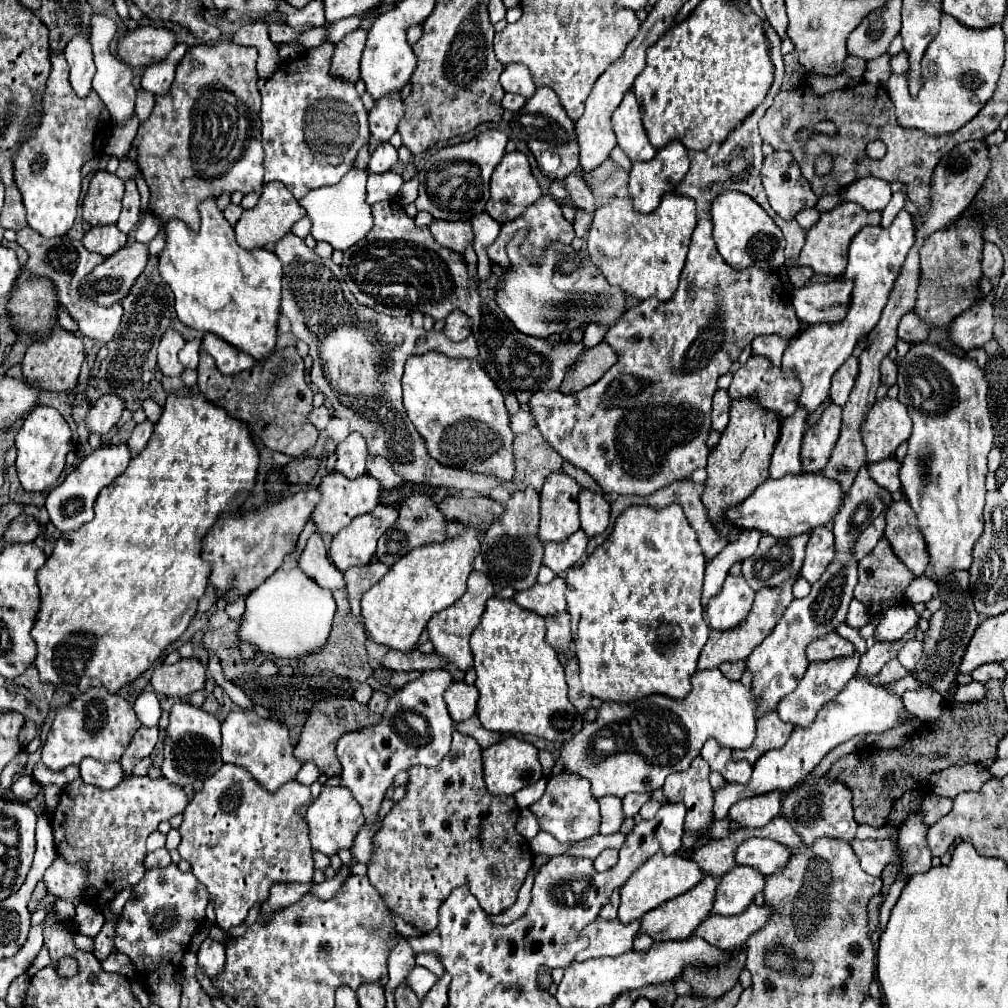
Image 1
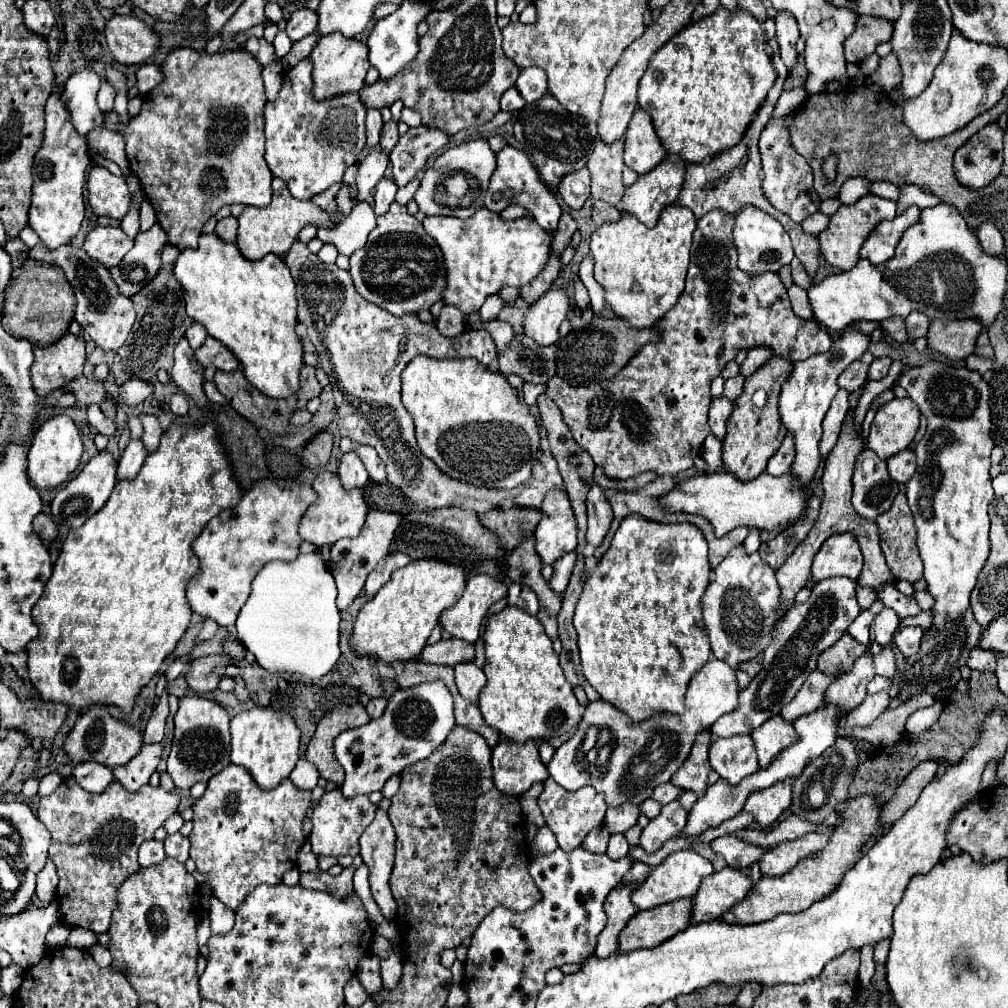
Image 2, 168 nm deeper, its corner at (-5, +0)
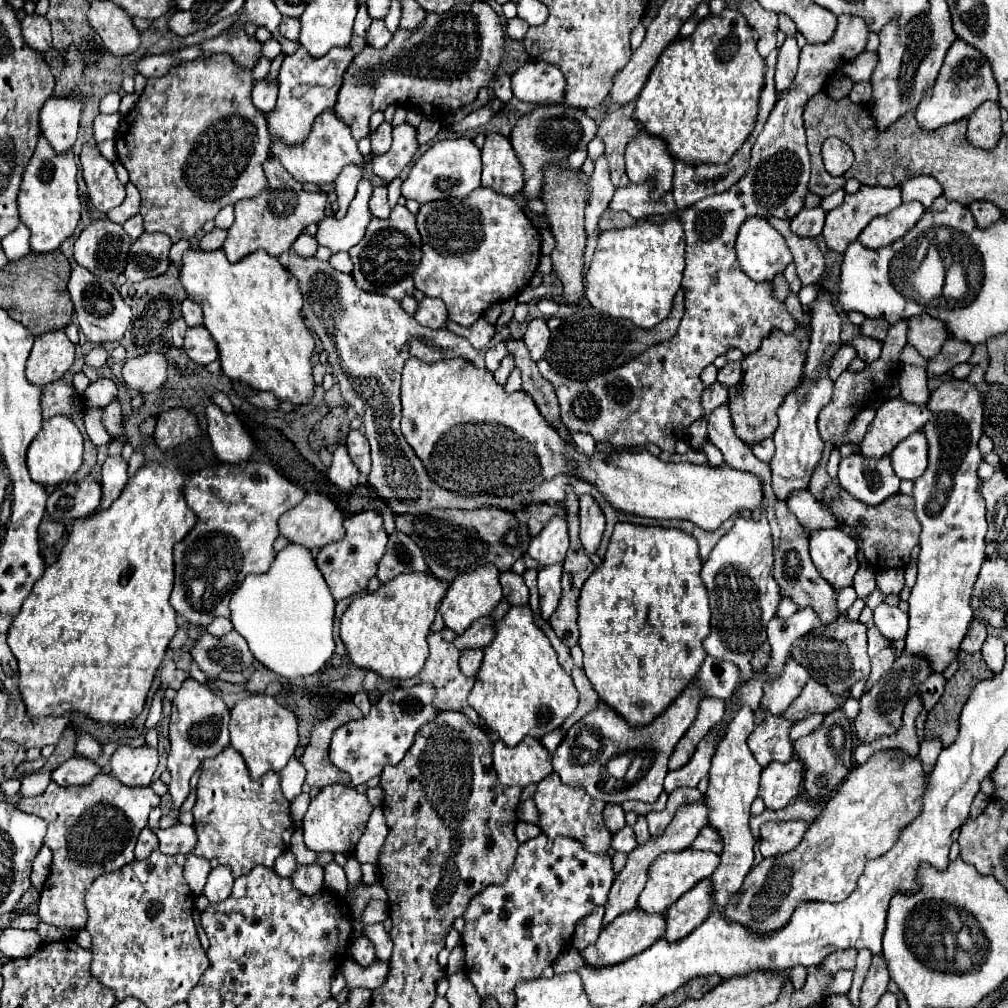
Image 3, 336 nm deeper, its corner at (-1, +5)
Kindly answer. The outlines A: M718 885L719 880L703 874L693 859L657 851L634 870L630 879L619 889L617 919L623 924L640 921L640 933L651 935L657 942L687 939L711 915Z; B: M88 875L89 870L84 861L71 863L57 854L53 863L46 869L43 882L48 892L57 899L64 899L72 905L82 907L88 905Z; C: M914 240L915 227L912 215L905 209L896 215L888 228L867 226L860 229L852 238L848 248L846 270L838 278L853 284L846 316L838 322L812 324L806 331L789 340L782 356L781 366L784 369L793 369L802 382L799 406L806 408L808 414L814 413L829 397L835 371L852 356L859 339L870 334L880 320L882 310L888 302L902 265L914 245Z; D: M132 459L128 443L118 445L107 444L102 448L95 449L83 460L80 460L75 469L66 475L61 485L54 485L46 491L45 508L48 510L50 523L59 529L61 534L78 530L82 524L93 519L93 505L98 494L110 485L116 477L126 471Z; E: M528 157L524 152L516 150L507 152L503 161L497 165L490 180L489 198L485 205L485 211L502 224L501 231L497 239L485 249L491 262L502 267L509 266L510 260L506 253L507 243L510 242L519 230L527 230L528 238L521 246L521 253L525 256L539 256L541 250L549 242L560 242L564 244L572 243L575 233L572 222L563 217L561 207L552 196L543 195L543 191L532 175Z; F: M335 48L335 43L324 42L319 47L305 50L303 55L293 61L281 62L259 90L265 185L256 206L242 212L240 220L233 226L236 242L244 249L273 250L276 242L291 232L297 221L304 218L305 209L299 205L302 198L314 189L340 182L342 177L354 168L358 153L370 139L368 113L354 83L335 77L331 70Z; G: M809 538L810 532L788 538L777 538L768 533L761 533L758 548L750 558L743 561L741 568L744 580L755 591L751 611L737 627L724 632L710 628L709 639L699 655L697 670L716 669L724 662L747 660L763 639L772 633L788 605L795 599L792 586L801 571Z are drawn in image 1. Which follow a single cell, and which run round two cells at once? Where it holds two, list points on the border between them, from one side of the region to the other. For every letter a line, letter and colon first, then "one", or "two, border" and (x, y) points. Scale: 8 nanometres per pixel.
A: two, border (704, 874), (686, 892), (669, 898), (662, 904), (652, 908), (639, 920)
B: one
C: one
D: one
E: two, border (542, 196), (534, 200), (513, 220), (502, 224)
F: two, border (265, 184), (272, 180), (277, 180), (299, 201)
G: two, border (797, 575), (793, 573), (780, 585), (763, 587), (755, 592)

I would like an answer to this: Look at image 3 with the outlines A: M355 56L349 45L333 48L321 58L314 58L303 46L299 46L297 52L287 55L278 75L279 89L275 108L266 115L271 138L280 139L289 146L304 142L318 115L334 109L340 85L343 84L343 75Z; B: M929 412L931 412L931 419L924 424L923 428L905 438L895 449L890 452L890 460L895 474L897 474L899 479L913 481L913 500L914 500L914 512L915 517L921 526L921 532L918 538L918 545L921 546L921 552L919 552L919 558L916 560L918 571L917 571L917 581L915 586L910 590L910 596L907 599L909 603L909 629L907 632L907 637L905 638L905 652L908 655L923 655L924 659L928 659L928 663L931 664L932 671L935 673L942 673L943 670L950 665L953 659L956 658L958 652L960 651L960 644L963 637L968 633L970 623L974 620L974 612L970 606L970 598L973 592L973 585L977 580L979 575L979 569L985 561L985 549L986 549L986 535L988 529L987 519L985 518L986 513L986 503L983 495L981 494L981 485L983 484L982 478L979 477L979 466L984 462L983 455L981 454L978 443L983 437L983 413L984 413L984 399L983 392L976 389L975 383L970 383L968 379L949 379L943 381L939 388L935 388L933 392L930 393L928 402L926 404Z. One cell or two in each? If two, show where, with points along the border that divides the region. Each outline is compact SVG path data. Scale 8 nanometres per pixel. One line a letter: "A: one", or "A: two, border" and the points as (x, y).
A: one
B: two, border (921, 430), (926, 439), (927, 465), (924, 471), (913, 481)

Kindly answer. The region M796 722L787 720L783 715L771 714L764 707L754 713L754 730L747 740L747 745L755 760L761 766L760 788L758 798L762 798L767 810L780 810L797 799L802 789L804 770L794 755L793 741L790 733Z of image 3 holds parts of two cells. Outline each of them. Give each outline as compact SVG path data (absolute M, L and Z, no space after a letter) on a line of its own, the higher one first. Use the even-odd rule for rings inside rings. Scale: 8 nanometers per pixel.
M764 707L754 713L754 730L747 745L761 769L771 762L789 762L794 755L790 733L796 722L771 714Z
M800 760L771 762L762 768L758 798L762 798L767 810L780 810L797 799L802 789L804 770Z

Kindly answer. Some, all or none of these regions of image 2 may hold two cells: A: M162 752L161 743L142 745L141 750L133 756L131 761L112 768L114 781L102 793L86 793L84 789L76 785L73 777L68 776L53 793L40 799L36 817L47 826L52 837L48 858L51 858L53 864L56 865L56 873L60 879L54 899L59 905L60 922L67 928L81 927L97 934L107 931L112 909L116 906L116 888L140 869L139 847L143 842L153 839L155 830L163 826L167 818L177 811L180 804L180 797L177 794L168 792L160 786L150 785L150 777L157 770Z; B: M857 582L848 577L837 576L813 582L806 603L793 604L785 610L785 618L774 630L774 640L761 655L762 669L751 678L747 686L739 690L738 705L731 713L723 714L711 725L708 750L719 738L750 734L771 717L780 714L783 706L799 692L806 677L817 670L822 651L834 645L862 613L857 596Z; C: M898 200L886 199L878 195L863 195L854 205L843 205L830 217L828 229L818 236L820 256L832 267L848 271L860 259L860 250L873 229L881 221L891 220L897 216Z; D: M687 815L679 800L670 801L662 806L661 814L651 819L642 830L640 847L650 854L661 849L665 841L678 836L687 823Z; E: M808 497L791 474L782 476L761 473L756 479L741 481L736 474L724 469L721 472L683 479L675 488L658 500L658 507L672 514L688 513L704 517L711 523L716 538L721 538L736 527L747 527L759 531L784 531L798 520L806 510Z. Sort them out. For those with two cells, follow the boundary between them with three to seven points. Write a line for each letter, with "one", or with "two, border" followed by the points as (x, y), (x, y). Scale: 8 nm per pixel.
A: two, border (114, 781), (116, 780), (131, 791), (135, 791), (147, 783), (149, 784)
B: one
C: one
D: one
E: one

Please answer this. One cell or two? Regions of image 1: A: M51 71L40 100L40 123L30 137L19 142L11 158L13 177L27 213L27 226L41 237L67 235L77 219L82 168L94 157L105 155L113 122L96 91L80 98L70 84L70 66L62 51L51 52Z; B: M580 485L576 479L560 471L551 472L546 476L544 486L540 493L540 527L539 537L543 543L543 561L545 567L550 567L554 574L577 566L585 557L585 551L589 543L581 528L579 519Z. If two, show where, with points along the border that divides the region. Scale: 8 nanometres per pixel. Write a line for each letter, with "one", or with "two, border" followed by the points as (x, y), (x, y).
A: one
B: two, border (580, 528), (562, 540), (548, 541), (543, 544)

